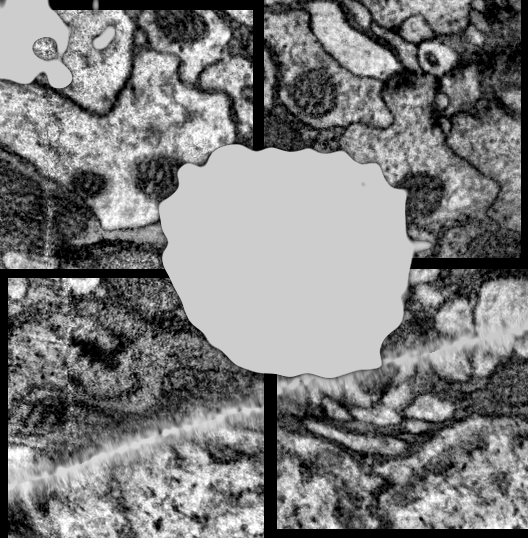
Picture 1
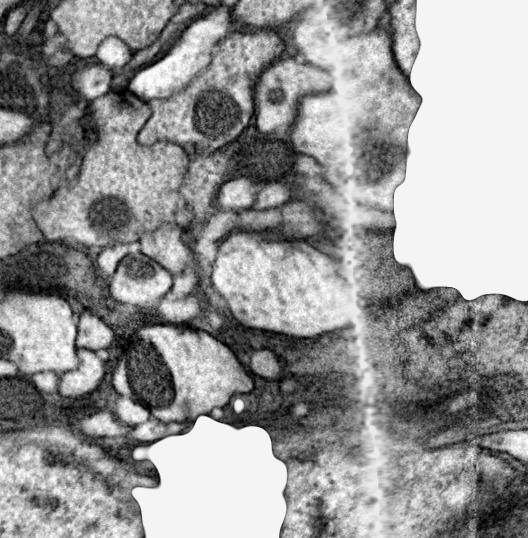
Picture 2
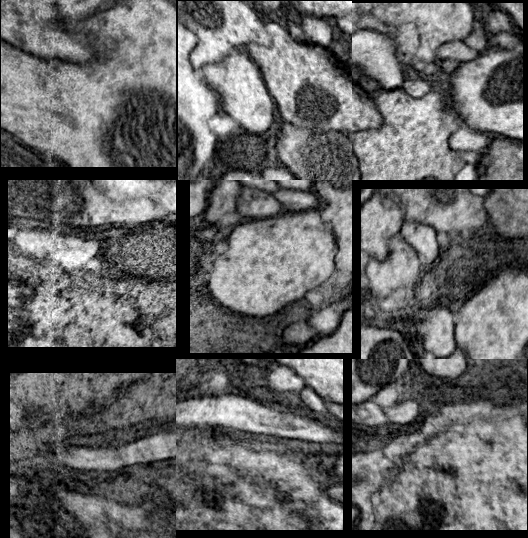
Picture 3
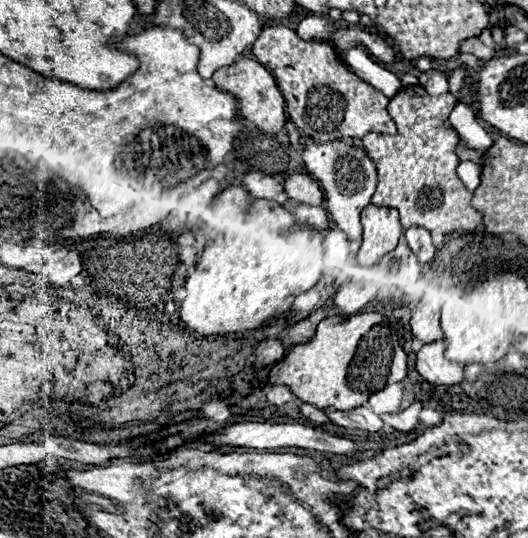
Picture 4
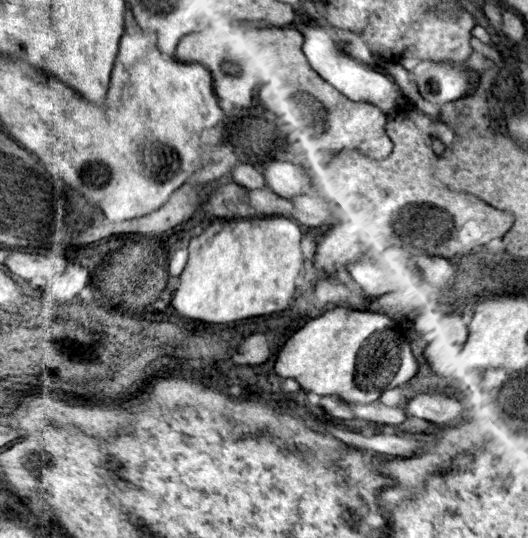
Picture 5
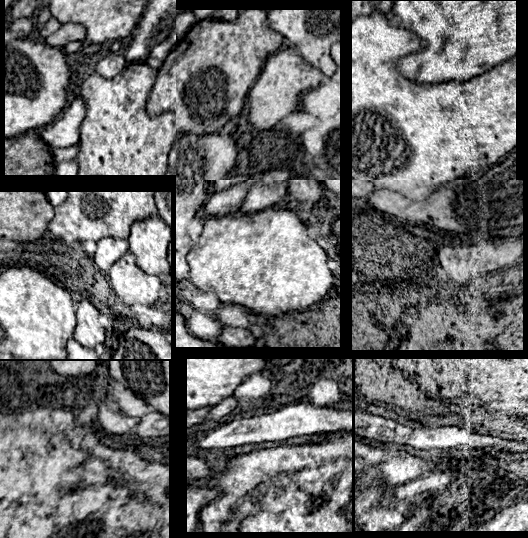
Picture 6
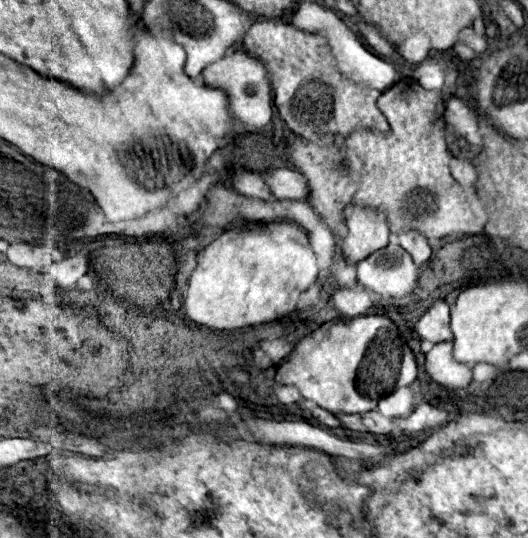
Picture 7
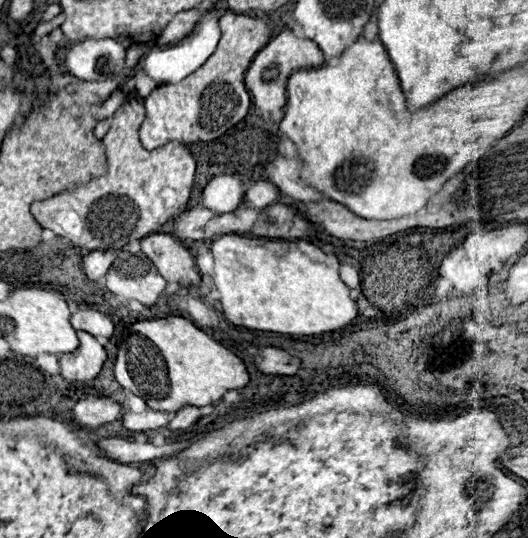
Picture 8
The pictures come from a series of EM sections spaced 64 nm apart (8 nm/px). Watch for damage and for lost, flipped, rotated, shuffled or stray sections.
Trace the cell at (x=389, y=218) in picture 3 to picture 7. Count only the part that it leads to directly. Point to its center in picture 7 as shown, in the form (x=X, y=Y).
(x=367, y=231)

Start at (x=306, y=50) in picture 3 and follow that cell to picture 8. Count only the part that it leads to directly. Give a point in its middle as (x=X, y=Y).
(x=212, y=100)

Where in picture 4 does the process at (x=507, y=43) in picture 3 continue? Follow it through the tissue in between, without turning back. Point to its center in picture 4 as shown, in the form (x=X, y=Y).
(x=513, y=37)

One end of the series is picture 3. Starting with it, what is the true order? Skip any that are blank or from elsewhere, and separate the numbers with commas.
3, 6, 4, 7, 2, 1, 5, 8

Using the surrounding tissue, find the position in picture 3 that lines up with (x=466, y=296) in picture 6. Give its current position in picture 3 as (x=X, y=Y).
(x=61, y=282)

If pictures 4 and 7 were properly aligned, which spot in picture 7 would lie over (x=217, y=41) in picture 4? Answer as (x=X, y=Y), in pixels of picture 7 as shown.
(x=205, y=40)

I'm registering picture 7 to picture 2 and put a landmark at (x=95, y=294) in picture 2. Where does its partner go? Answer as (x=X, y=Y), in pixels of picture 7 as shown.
(x=433, y=286)

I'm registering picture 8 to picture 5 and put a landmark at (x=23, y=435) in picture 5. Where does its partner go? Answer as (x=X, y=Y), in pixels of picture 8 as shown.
(x=493, y=458)

